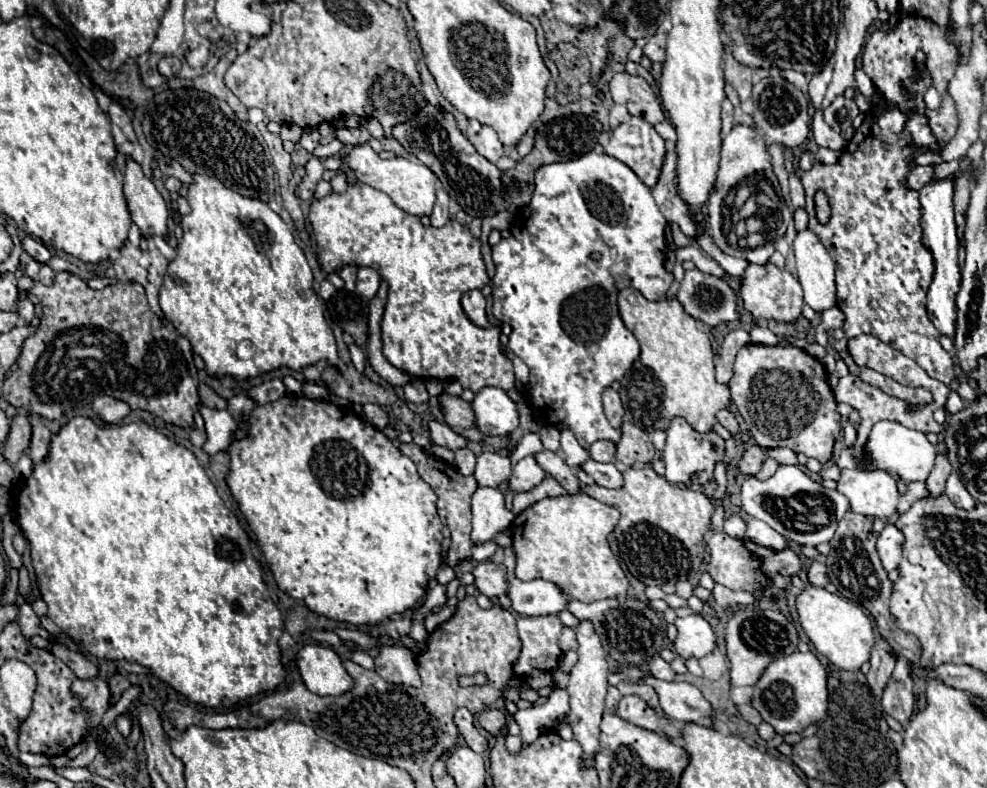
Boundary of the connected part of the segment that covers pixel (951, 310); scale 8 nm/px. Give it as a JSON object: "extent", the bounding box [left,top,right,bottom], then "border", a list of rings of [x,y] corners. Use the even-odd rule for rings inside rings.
{"extent":[920,179,960,339],"border":[[[948,179],[932,181],[920,191],[922,203],[922,225],[924,225],[924,239],[922,243],[934,255],[934,279],[928,289],[928,315],[936,329],[952,339],[956,333],[956,293],[960,291],[960,267],[958,267],[958,237],[956,237],[956,223],[954,223],[954,207],[952,207],[954,183]]]}

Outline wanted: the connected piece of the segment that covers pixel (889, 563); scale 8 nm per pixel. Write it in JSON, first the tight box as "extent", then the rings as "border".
{"extent":[878,523,904,571],"border":[[[888,523],[884,531],[878,537],[878,555],[886,571],[892,571],[898,567],[900,557],[902,557],[902,545],[904,545],[904,535],[896,529],[896,525]]]}

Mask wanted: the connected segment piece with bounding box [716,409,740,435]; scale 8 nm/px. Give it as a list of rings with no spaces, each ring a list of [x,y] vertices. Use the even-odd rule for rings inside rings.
[[[722,409],[722,411],[718,411],[716,417],[718,417],[718,423],[724,425],[732,435],[738,435],[740,433],[740,425],[738,425],[738,421],[736,421],[736,417],[734,417],[732,411]]]

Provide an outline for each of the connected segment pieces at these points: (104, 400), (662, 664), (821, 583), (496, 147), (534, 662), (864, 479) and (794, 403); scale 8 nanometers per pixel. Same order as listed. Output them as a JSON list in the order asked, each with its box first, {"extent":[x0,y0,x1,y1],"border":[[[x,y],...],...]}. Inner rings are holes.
[{"extent":[92,395,130,425],"border":[[[100,395],[92,403],[92,411],[100,417],[100,421],[114,425],[114,423],[120,423],[130,413],[130,407],[124,401],[116,401],[108,395]]]},{"extent":[650,657,676,681],"border":[[[654,657],[652,661],[650,661],[650,671],[652,671],[652,675],[656,677],[656,679],[664,679],[664,681],[672,681],[674,677],[676,677],[676,673],[674,673],[674,669],[670,667],[670,663],[666,663],[662,657]]]},{"extent":[808,561,830,587],"border":[[[814,561],[814,563],[810,565],[810,569],[808,569],[808,581],[810,581],[812,585],[816,585],[816,587],[826,587],[826,585],[830,583],[828,573],[826,573],[826,565]]]},{"extent":[470,127,504,163],"border":[[[482,127],[482,131],[478,135],[474,135],[470,141],[476,147],[476,151],[492,163],[496,163],[504,153],[504,145],[500,143],[500,139],[492,127]]]},{"extent":[514,615,562,677],"border":[[[558,615],[518,617],[522,653],[514,665],[514,675],[528,677],[534,669],[556,671],[562,657],[562,649],[558,647],[560,631],[562,623]]]},{"extent":[838,469,898,519],"border":[[[842,469],[838,491],[850,499],[850,509],[868,517],[888,519],[898,507],[898,483],[886,471]]]},{"extent":[728,343,842,463],"border":[[[748,343],[738,351],[734,377],[728,385],[738,413],[760,447],[790,447],[820,463],[830,461],[834,441],[842,431],[842,417],[836,413],[836,399],[822,361],[796,345]]]}]

